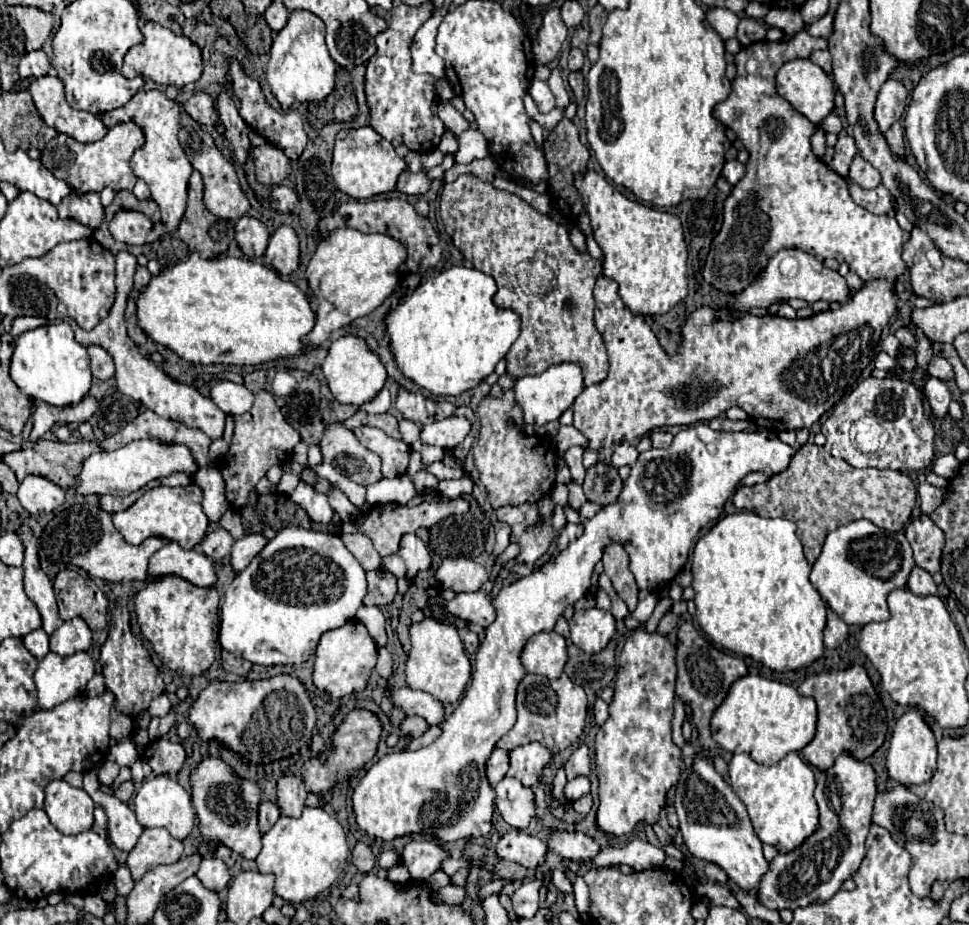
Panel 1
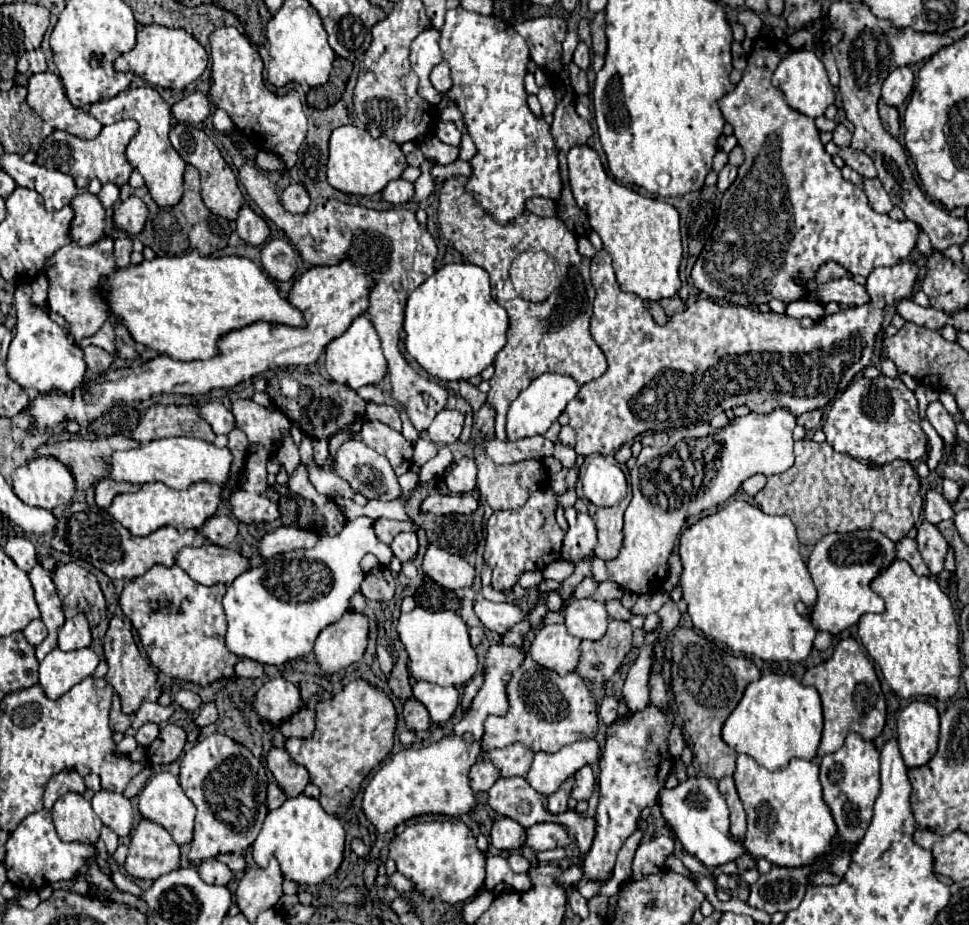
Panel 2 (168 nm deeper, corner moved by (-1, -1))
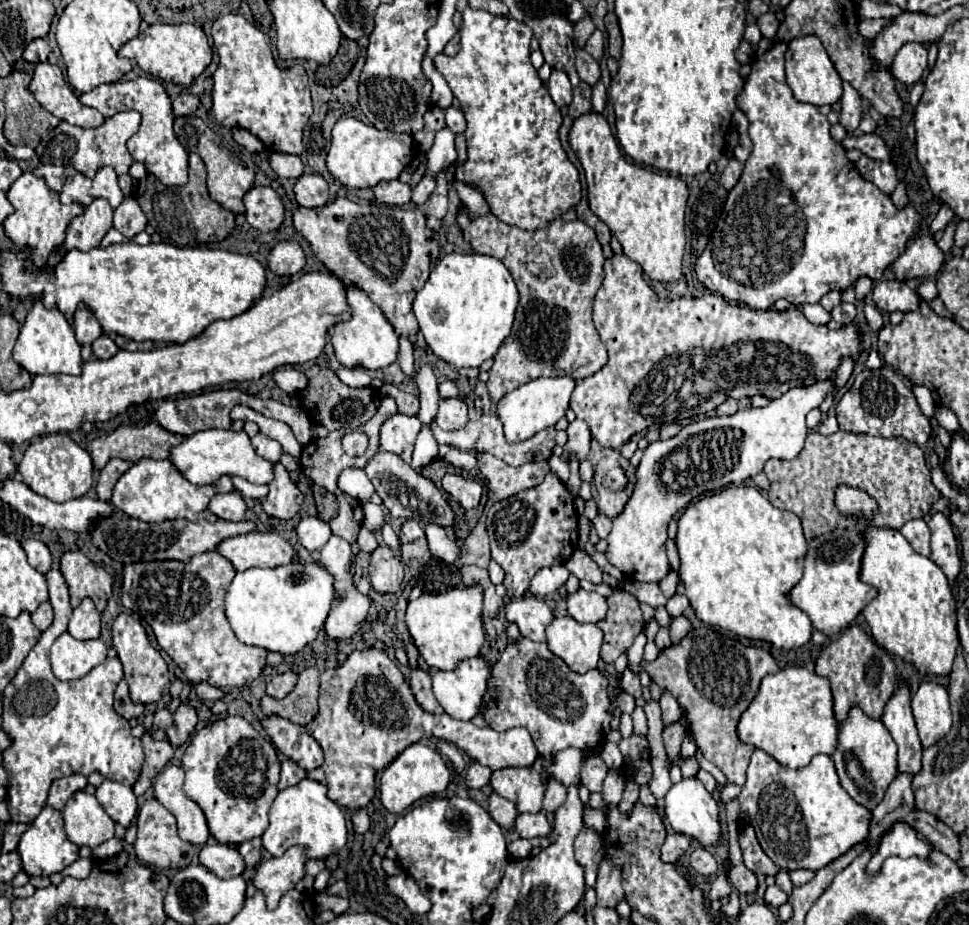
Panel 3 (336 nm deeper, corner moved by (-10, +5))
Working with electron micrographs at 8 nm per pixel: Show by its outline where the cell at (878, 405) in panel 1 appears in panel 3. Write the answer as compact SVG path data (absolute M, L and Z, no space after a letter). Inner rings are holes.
M892 368L878 370L862 370L854 386L840 398L836 406L836 416L840 430L850 434L868 434L880 438L906 438L908 442L916 442L918 446L926 444L932 436L932 428L928 418L922 414L916 396L906 386L902 376Z

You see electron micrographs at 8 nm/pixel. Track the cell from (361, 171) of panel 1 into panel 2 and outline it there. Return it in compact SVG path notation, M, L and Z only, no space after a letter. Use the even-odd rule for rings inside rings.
M339 126L333 130L329 138L329 162L327 162L327 182L345 194L359 194L371 196L381 192L389 180L401 176L407 168L405 154L401 146L387 140L385 136L371 138L367 130L357 126Z

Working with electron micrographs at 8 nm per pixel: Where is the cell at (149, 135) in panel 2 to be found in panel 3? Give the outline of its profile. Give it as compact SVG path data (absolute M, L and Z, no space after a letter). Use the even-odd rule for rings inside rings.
M136 78L132 82L116 82L116 84L100 84L88 94L80 94L80 102L84 106L96 108L104 114L104 118L110 118L124 110L136 110L142 114L140 130L128 140L128 150L134 160L142 162L150 174L154 174L162 184L166 186L184 186L188 182L188 152L178 142L172 122L172 102L162 86L162 82L154 78Z

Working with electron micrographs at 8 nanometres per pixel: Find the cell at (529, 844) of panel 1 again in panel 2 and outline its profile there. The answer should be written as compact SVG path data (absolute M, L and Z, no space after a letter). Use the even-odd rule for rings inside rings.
M499 818L491 826L493 846L499 850L519 850L523 846L525 828L511 818Z

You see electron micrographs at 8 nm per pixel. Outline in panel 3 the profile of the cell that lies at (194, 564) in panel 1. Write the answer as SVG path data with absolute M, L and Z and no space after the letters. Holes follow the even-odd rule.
M250 532L226 538L218 544L216 552L232 562L236 572L248 568L274 568L294 560L294 548L276 532Z

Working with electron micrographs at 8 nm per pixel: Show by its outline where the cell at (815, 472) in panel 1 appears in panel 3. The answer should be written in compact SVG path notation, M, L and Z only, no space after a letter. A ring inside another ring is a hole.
M810 432L806 436L804 450L794 460L772 458L764 464L764 474L770 480L768 500L780 510L794 512L802 520L808 542L836 528L850 526L900 530L900 526L904 526L908 520L928 514L930 506L940 498L940 492L930 482L924 452L904 438L874 438L848 432L822 436L820 432ZM842 484L856 486L876 500L878 510L868 522L860 522L858 516L840 514L834 504L834 494L836 486Z

